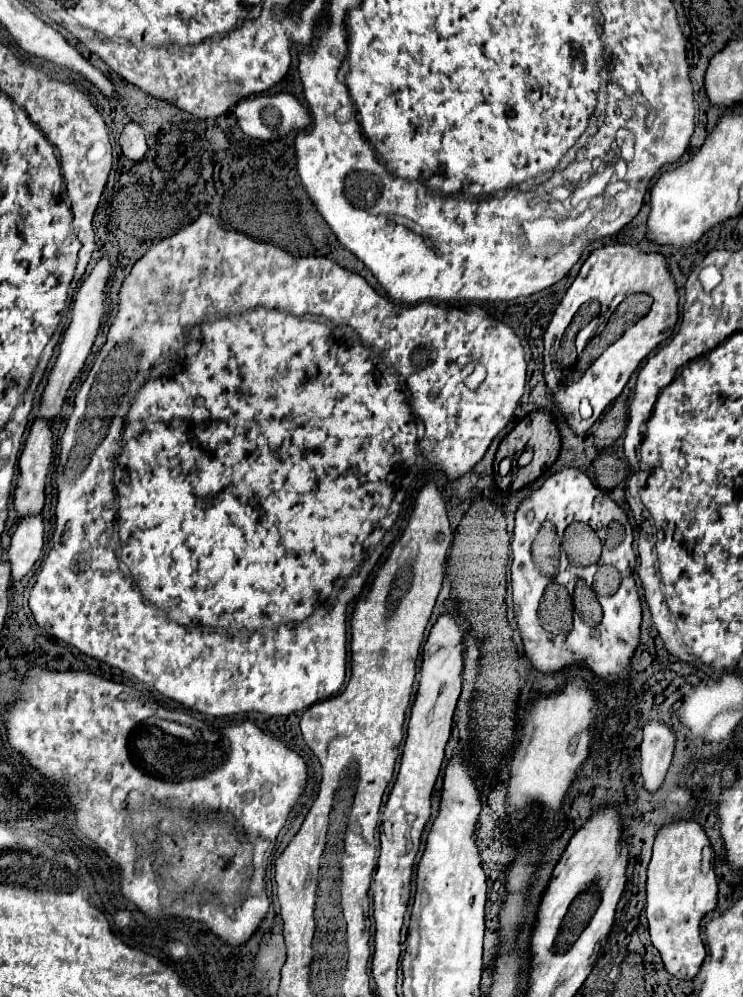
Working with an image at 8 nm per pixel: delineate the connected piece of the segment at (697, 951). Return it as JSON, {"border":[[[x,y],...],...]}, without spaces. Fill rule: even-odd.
{"border":[[[676,820],[662,826],[654,838],[654,854],[648,866],[648,902],[646,902],[646,916],[650,926],[650,938],[654,948],[660,952],[662,962],[670,974],[682,980],[690,980],[698,974],[700,964],[706,956],[704,942],[700,938],[700,922],[706,912],[716,908],[716,894],[718,882],[714,872],[714,852],[710,850],[710,840],[696,820]]]}

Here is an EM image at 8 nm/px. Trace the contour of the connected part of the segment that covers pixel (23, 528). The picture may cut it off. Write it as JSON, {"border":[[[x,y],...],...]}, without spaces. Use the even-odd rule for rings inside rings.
{"border":[[[28,514],[18,522],[18,528],[12,536],[12,544],[8,550],[14,582],[24,578],[32,570],[32,566],[42,554],[42,548],[44,548],[44,516]]]}

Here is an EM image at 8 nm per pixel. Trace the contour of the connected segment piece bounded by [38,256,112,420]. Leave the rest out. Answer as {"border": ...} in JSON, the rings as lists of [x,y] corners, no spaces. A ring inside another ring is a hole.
{"border":[[[102,256],[94,270],[88,274],[88,278],[84,280],[84,284],[80,286],[76,298],[74,298],[74,312],[72,312],[72,322],[62,338],[62,344],[60,344],[60,354],[58,354],[58,360],[48,376],[48,384],[46,384],[46,390],[42,394],[42,406],[40,406],[40,412],[38,416],[44,416],[48,420],[54,420],[60,412],[60,406],[64,402],[64,396],[66,396],[66,390],[68,386],[72,384],[72,380],[76,378],[76,374],[80,372],[80,368],[84,366],[88,354],[90,354],[90,348],[94,344],[94,338],[100,330],[100,324],[102,324],[102,318],[106,314],[106,286],[108,286],[108,280],[110,280],[110,274],[112,274],[112,262],[108,256]]]}

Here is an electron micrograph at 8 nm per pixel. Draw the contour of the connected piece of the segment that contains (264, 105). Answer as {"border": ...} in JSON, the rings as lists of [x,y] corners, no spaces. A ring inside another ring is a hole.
{"border":[[[278,94],[278,96],[248,96],[240,100],[234,108],[234,116],[238,126],[248,138],[258,138],[258,140],[276,140],[286,136],[288,132],[306,128],[310,124],[310,114],[308,110],[292,96],[292,94]]]}

